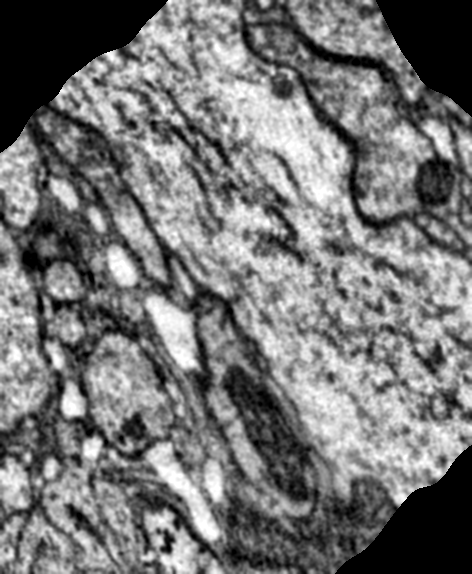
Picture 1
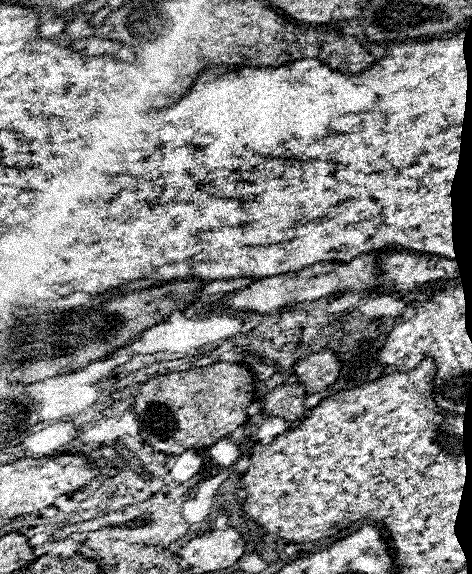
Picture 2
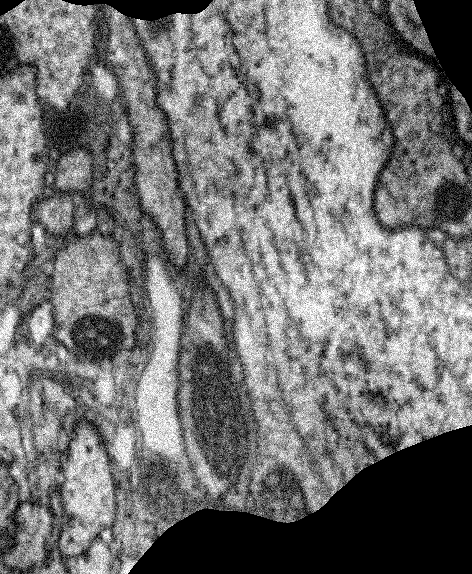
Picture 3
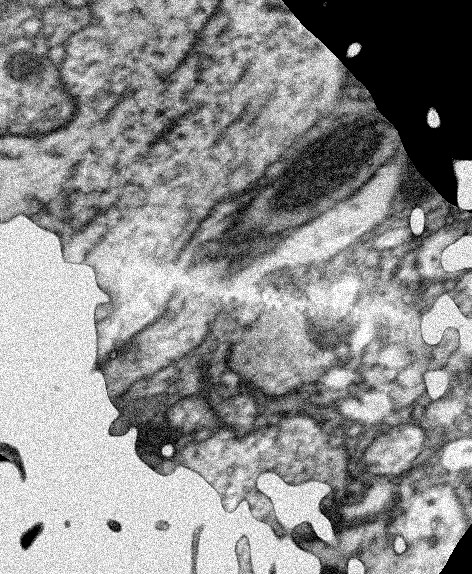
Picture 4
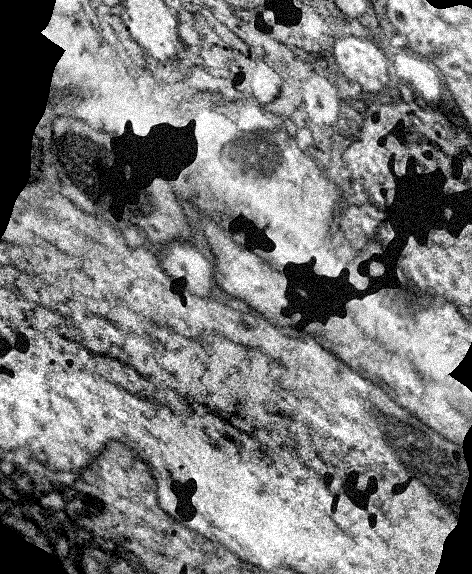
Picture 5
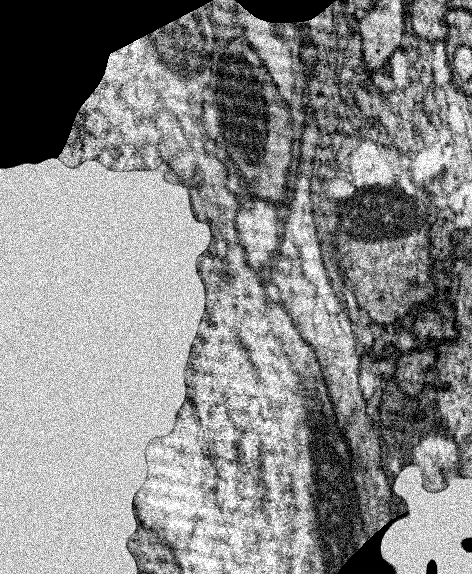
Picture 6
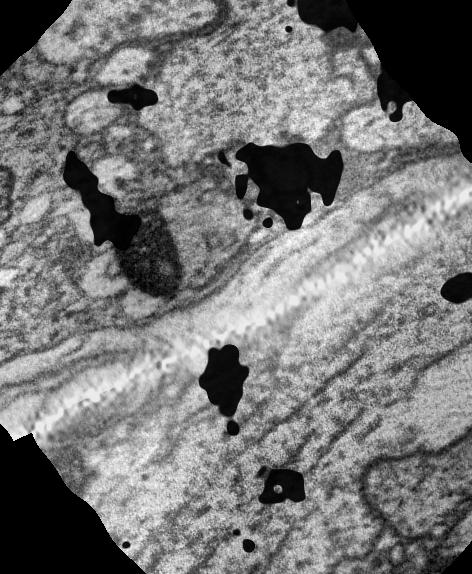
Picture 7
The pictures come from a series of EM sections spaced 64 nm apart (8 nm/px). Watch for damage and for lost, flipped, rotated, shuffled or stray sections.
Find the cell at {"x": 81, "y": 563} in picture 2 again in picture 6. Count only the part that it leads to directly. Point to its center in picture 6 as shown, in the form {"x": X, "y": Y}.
{"x": 467, "y": 29}

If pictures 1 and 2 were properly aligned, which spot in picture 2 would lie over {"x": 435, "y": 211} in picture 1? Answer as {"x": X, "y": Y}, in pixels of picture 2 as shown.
{"x": 122, "y": 40}

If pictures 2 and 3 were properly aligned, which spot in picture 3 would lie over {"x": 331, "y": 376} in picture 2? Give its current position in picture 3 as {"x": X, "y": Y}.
{"x": 63, "y": 160}

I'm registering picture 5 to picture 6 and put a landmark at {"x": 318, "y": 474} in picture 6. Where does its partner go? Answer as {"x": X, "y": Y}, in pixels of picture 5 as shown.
{"x": 374, "y": 421}

